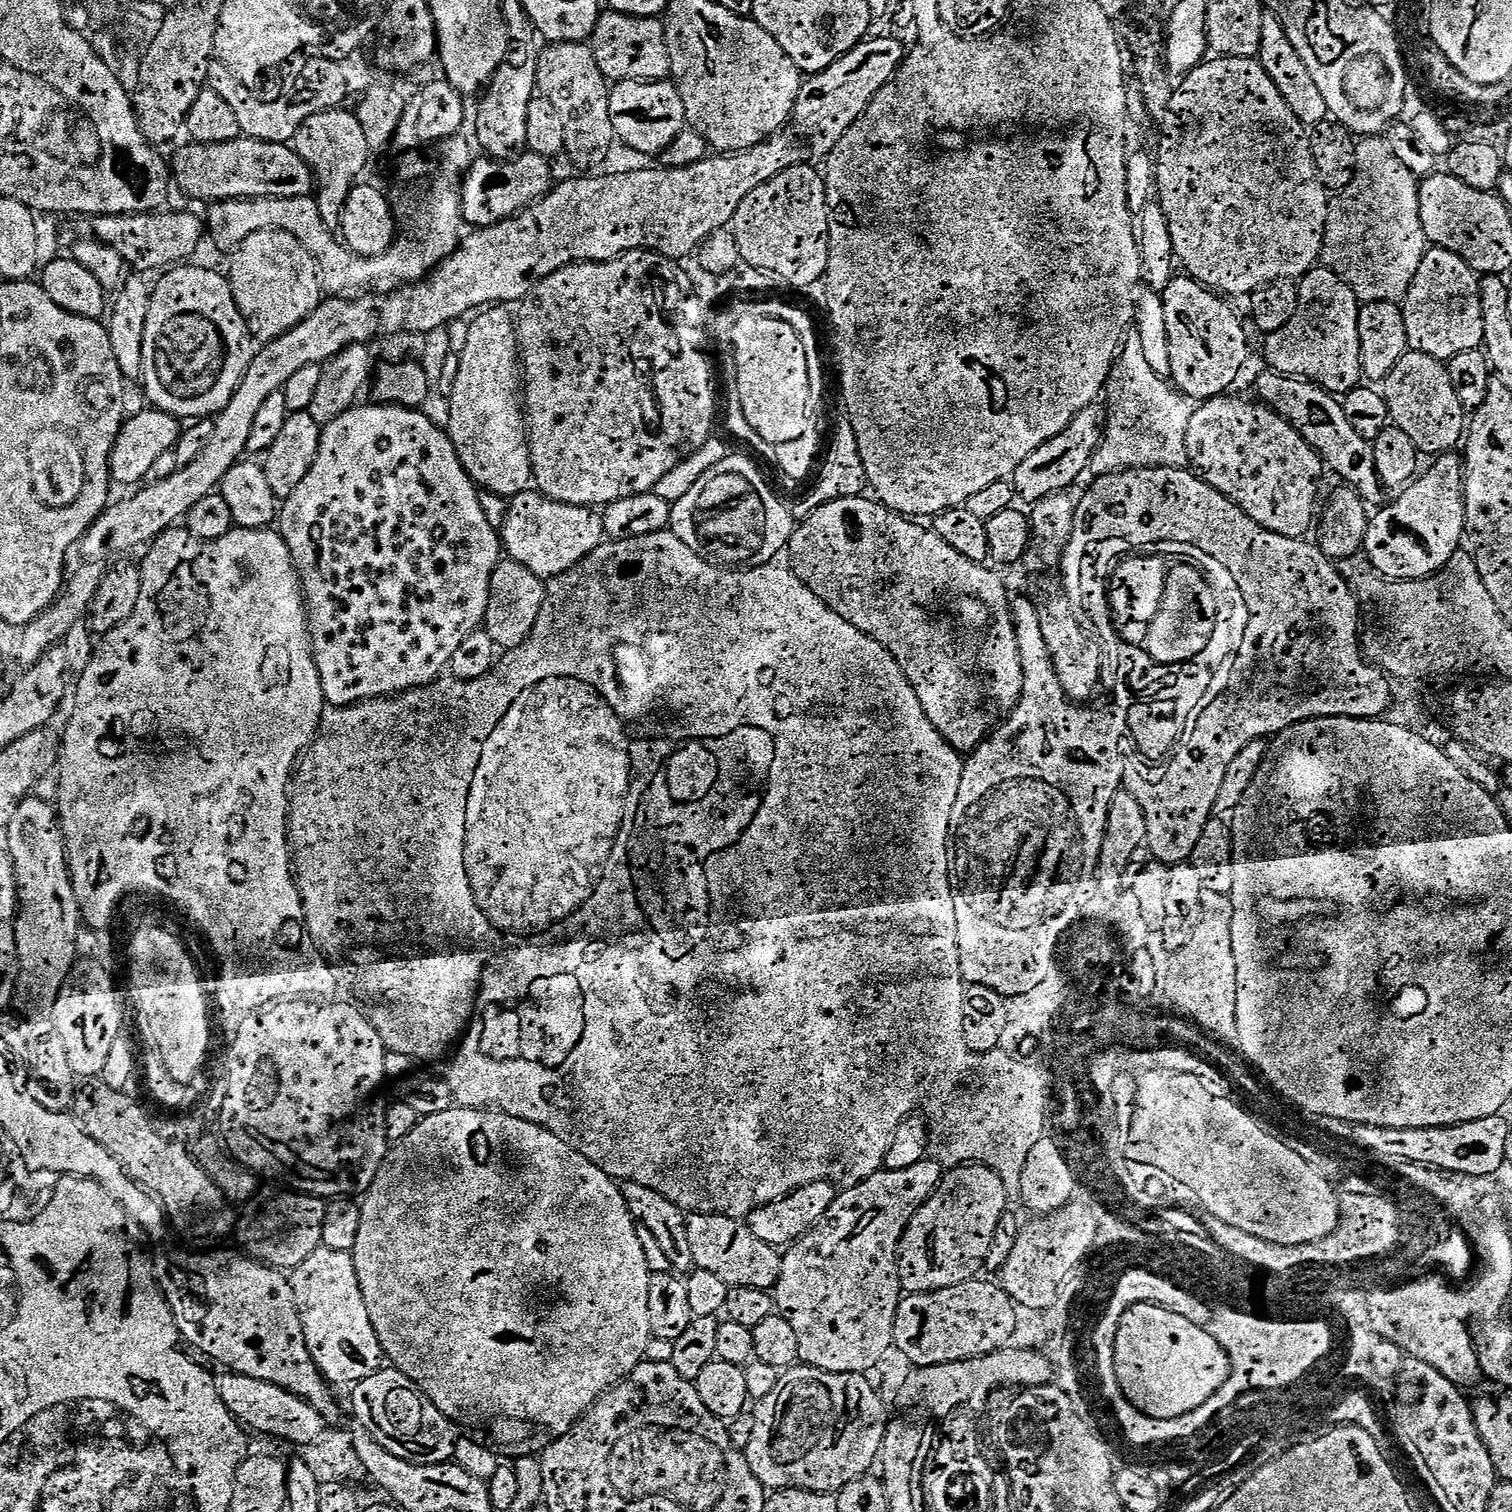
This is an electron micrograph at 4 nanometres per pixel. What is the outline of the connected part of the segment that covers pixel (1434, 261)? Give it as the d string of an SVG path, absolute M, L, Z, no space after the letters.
M1429 247L1418 266L1418 274L1414 274L1414 282L1410 282L1402 301L1409 349L1424 352L1430 358L1441 362L1453 360L1455 356L1464 352L1477 351L1484 343L1480 281L1481 277L1462 257L1445 248Z

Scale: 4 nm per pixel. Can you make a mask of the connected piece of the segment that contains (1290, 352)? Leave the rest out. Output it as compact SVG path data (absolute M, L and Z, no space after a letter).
M1317 266L1299 281L1298 310L1282 330L1267 335L1264 356L1273 373L1307 380L1331 394L1349 394L1361 383L1358 318L1362 307L1354 290L1327 266Z

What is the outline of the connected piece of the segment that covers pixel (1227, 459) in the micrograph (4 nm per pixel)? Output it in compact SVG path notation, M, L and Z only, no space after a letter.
M1225 394L1213 400L1205 400L1197 407L1200 408L1197 412L1195 409L1189 415L1186 446L1191 467L1210 487L1230 498L1246 515L1254 518L1258 526L1295 540L1307 537L1307 532L1311 528L1313 531L1317 523L1318 509L1321 507L1320 483L1326 473L1324 461L1283 416L1255 399L1243 400L1240 396L1232 395Z

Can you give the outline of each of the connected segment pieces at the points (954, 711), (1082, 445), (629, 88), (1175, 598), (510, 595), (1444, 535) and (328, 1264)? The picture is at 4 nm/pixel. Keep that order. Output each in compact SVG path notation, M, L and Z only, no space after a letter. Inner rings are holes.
M867 495L841 496L839 500L832 500L829 504L822 505L814 510L809 516L799 521L798 527L793 531L791 540L788 541L786 556L789 556L790 567L802 583L809 588L830 610L837 612L850 626L862 630L884 647L898 662L898 666L906 674L910 686L914 686L914 694L918 694L918 702L922 702L922 710L926 710L926 718L942 734L942 738L950 745L955 752L971 754L977 746L993 731L997 725L996 708L1000 717L1007 717L1016 708L1022 694L1024 675L1022 674L1022 662L1019 658L1018 638L1015 636L1015 622L1012 617L1012 606L1010 593L1004 589L1004 584L991 572L991 567L983 564L970 562L968 558L962 558L950 542L942 542L938 534L931 527L923 528L923 523L907 516L899 516L892 512L886 505L875 498Z
M1100 402L1091 404L1073 418L1070 426L1062 430L1062 434L1058 434L1038 450L1034 450L1034 454L1030 454L1030 458L1026 458L1026 462L1022 462L1022 466L1018 466L1016 471L1014 487L1017 497L1021 501L1024 499L1030 504L1029 506L1036 506L1040 499L1054 495L1061 485L1081 479L1086 473L1084 471L1089 471L1092 457L1100 447L1105 423L1105 405Z
M620 82L608 93L610 102L610 122L616 131L617 141L621 145L633 148L636 152L641 152L644 156L659 157L663 154L676 139L686 130L684 119L684 107L680 91L672 82Z
M1182 565L1169 569L1166 588L1160 608L1150 623L1145 649L1151 660L1161 667L1169 662L1194 661L1206 648L1218 622L1220 601L1215 587L1210 584L1201 569L1195 565Z
M507 558L501 559L490 578L488 605L482 625L483 631L490 634L497 649L511 650L526 642L526 638L534 630L534 622L538 622L545 591L545 581L526 570L526 566Z
M1442 454L1442 455L1439 455L1436 459L1433 459L1433 460L1436 460L1436 461L1433 462L1432 469L1430 469L1429 472L1421 471L1419 473L1419 475L1417 475L1416 479L1413 480L1412 483L1409 484L1407 488L1403 489L1403 491L1401 491L1399 493L1399 495L1397 495L1397 496L1400 496L1400 497L1398 497L1397 500L1394 501L1393 504L1392 504L1392 520L1393 520L1393 522L1396 523L1396 524L1412 524L1412 529L1410 529L1409 532L1407 532L1406 529L1399 528L1399 526L1396 525L1396 524L1376 524L1376 522L1369 523L1369 525L1368 525L1368 534L1367 534L1366 538L1364 539L1364 547L1362 549L1362 552L1363 552L1363 555L1368 557L1368 560L1372 564L1372 569L1374 569L1374 571L1376 571L1376 573L1379 574L1380 577L1383 578L1385 581L1388 581L1388 582L1407 582L1407 581L1410 581L1410 580L1426 580L1430 576L1435 576L1436 573L1440 571L1440 569L1446 567L1446 565L1450 562L1450 558L1452 557L1452 555L1454 555L1455 552L1461 551L1462 544L1460 544L1460 539L1462 539L1463 536L1464 536L1464 539L1465 539L1466 525L1467 525L1467 522L1468 522L1468 514L1466 512L1466 506L1464 505L1464 461L1463 461L1463 459L1461 459L1461 457L1459 455L1456 455L1456 454Z
M321 1246L295 1265L293 1272L296 1273L291 1273L290 1279L304 1341L329 1385L355 1386L359 1380L381 1371L386 1360L384 1348L378 1342L374 1322L370 1322L366 1298L362 1298L362 1286L358 1286L358 1270L354 1270L352 1253Z

